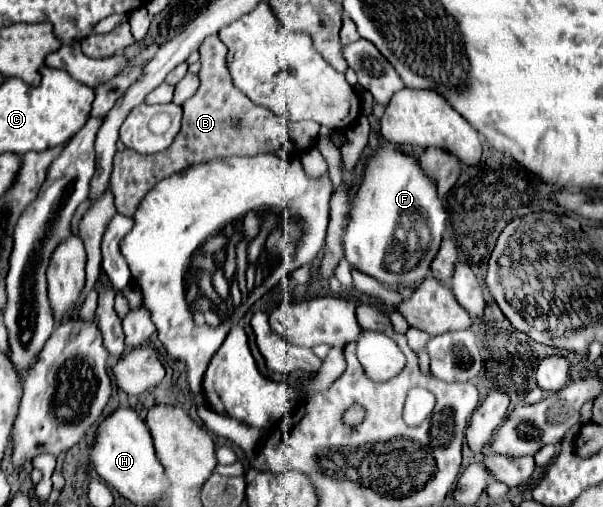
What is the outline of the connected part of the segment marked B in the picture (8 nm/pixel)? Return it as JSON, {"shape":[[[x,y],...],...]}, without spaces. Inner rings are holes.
{"shape":[[[208,36],[208,40],[204,40],[204,44],[200,44],[198,48],[200,52],[200,86],[196,90],[196,94],[192,98],[188,98],[184,104],[182,104],[182,128],[180,132],[176,134],[176,140],[172,142],[172,146],[164,152],[156,152],[156,154],[140,154],[136,150],[122,150],[122,152],[116,152],[114,156],[114,172],[112,172],[112,194],[114,194],[114,206],[120,214],[124,216],[132,216],[134,210],[138,208],[140,200],[154,188],[154,184],[158,184],[162,178],[168,178],[170,174],[174,172],[180,172],[192,164],[200,164],[200,162],[208,162],[208,160],[214,160],[214,158],[228,158],[228,156],[254,156],[254,154],[260,154],[260,152],[274,152],[278,156],[282,156],[284,160],[292,160],[296,158],[296,152],[294,150],[294,142],[290,140],[288,136],[288,124],[284,118],[276,116],[274,112],[266,110],[264,106],[256,106],[252,104],[252,100],[248,100],[248,96],[244,96],[244,92],[240,92],[234,84],[232,84],[232,76],[228,72],[228,66],[226,66],[226,54],[228,54],[228,48],[224,48],[224,42],[220,40],[220,36]],[[228,120],[230,122],[240,122],[242,128],[234,128],[234,126],[228,126]]]}

